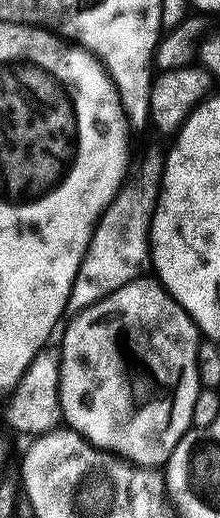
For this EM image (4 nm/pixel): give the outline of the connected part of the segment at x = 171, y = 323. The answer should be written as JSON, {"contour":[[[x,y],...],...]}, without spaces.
{"contour":[[[139,277],[118,286],[115,291],[103,294],[103,299],[95,298],[89,307],[81,308],[78,316],[66,327],[62,335],[60,358],[58,360],[58,400],[62,410],[62,419],[69,430],[82,436],[91,446],[111,456],[125,459],[127,463],[143,469],[158,469],[170,460],[170,455],[183,435],[192,427],[192,405],[196,405],[196,397],[200,394],[198,370],[196,369],[196,353],[200,342],[198,326],[194,324],[189,313],[175,301],[157,278]]]}

